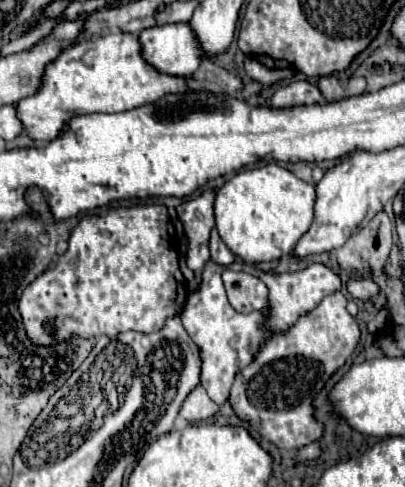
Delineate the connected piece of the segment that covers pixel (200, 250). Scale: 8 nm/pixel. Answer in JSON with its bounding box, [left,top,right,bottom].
[178,190,214,292]

